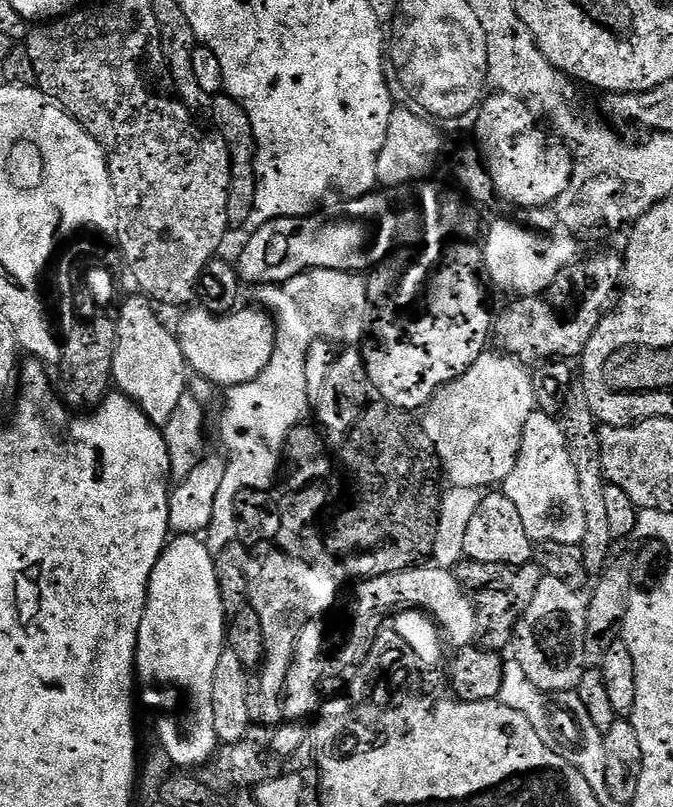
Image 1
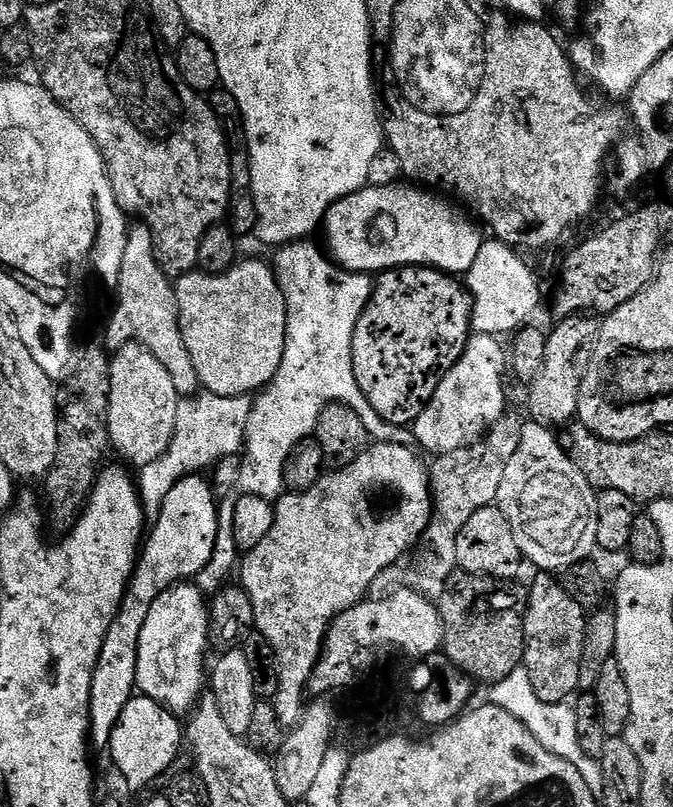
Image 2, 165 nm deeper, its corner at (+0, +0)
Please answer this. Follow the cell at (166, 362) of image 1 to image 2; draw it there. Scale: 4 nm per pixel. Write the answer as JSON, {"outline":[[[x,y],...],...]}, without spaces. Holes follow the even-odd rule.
{"outline":[[[141,344],[115,349],[110,361],[109,445],[113,453],[116,451],[125,460],[121,460],[125,465],[139,470],[166,454],[174,434],[174,422],[178,422],[178,402],[182,397],[176,391],[174,378],[170,378],[170,370]]]}

